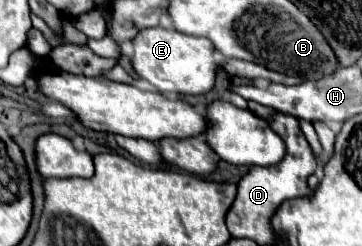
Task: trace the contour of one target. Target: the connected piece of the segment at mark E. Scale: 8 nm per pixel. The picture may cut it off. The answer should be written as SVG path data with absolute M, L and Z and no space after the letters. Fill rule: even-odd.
M144 28L132 40L134 56L132 66L140 78L154 84L162 94L206 94L216 84L218 62L214 60L214 46L206 38L188 36L178 30Z

